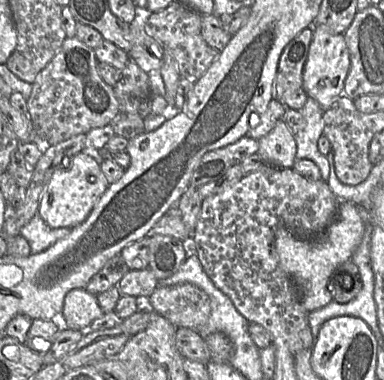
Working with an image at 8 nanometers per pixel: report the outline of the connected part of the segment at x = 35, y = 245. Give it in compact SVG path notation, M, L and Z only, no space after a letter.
M37 214L21 229L20 234L28 241L31 253L37 254L46 250L58 240L68 236L71 229L51 228Z

